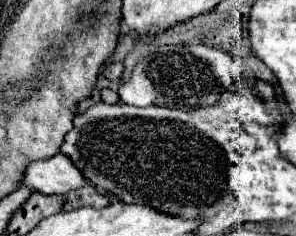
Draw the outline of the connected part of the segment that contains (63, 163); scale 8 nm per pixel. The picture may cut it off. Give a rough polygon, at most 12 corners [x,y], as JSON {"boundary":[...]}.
{"boundary":[[61,153],[29,163],[23,183],[47,195],[87,185]]}

